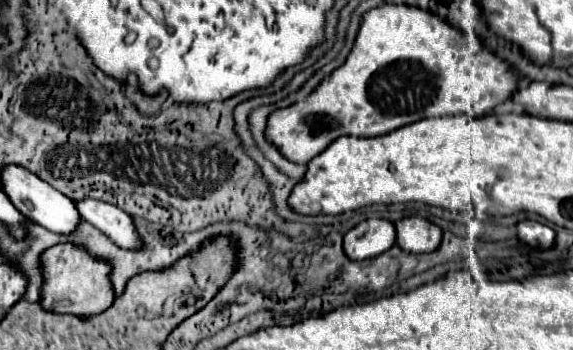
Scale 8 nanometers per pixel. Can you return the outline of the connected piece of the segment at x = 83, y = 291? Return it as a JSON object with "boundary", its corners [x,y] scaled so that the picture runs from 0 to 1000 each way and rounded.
{"boundary":[[[96,700],[72,723],[72,774],[75,814],[68,843],[68,871],[79,889],[106,894],[106,900],[134,900],[134,906],[162,906],[183,889],[197,866],[197,831],[190,803],[190,757],[166,746],[148,717],[127,700]]]}

